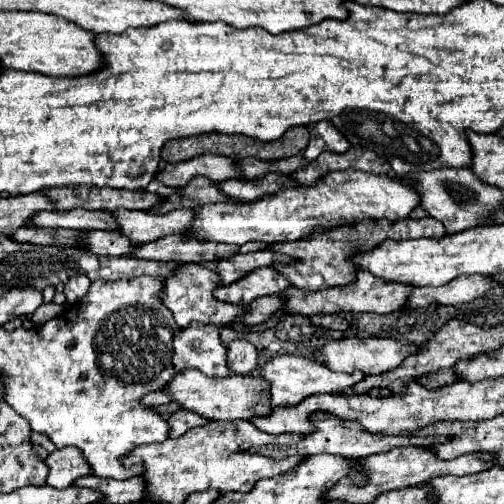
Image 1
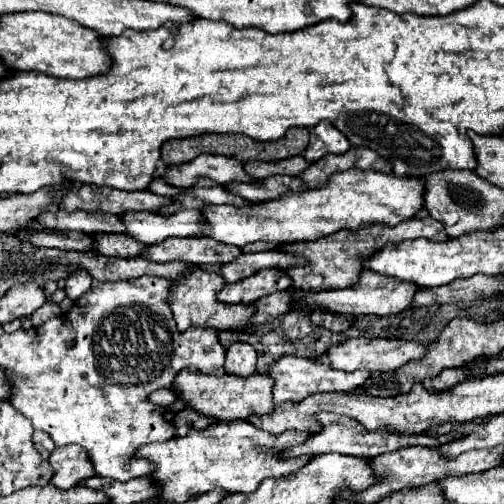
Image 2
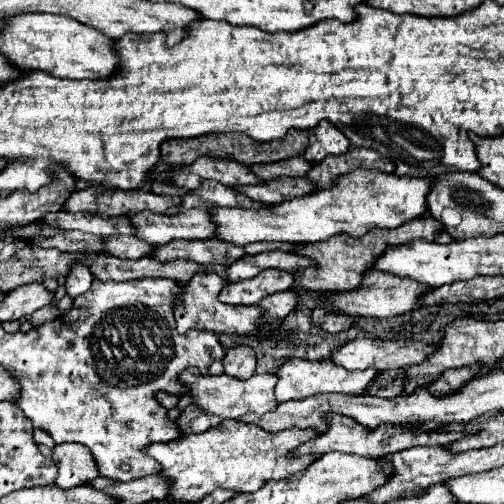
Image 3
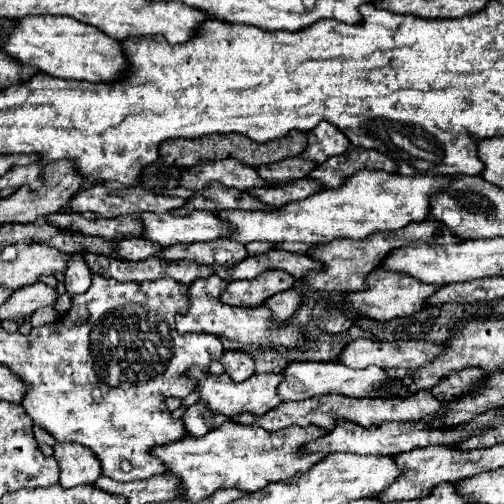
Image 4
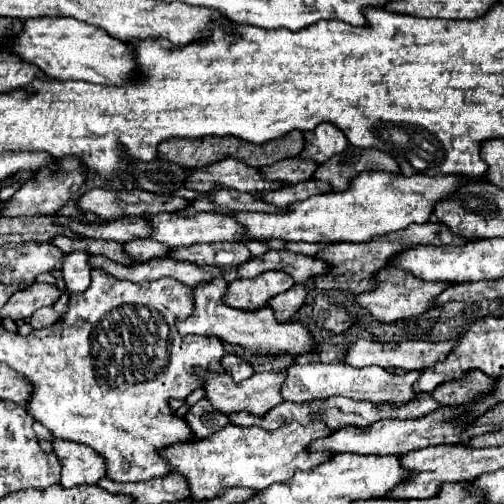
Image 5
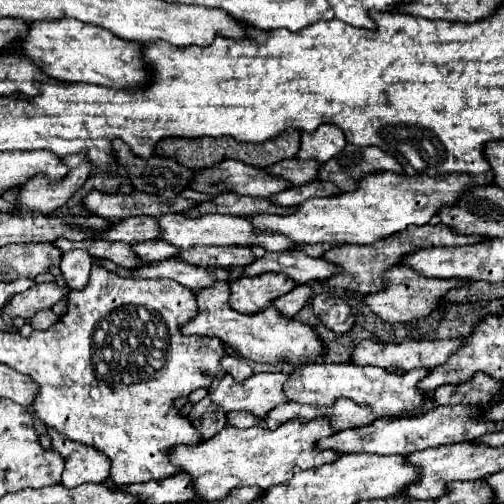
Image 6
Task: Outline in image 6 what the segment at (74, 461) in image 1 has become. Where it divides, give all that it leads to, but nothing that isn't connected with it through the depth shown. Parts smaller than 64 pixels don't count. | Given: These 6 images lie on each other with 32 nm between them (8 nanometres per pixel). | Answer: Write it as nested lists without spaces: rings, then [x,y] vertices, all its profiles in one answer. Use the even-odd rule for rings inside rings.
[[[48,428],[48,434],[52,438],[52,448],[58,450],[66,462],[62,474],[62,484],[66,488],[74,488],[84,482],[106,482],[110,478],[110,460],[104,456],[104,452],[72,442],[54,428]]]

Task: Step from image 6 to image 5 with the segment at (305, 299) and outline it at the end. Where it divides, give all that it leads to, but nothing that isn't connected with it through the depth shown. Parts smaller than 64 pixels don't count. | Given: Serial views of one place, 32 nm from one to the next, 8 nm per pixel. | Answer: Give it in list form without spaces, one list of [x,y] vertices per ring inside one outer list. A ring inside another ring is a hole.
[[[294,286],[288,292],[284,292],[284,296],[276,296],[276,300],[272,300],[270,308],[276,312],[276,316],[280,316],[280,320],[290,320],[306,302],[308,296],[308,288],[306,286]]]

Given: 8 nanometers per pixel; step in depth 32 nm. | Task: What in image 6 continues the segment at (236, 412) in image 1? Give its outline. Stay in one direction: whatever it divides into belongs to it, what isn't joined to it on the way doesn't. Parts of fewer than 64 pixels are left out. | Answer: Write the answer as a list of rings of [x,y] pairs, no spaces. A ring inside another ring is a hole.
[[[284,372],[252,374],[240,384],[234,382],[232,376],[224,376],[220,380],[214,380],[210,388],[210,398],[226,412],[248,410],[258,418],[266,418],[270,410],[288,402],[284,394],[286,380],[288,374]]]

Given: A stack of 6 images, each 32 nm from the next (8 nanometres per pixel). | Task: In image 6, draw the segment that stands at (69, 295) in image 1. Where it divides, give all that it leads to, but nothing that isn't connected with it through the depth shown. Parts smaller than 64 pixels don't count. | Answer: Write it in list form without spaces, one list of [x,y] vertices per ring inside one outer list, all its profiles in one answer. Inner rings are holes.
[[[84,250],[62,252],[60,270],[62,270],[66,284],[72,290],[82,290],[88,284],[90,266],[92,266],[92,258],[88,256],[88,252],[84,252]]]

